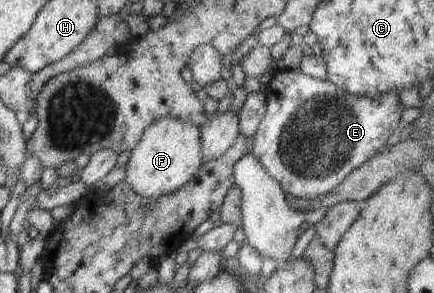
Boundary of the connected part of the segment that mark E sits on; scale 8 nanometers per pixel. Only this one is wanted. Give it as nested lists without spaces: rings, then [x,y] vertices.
[[[300,68],[275,71],[267,85],[266,113],[253,135],[251,153],[281,185],[284,194],[310,201],[334,191],[354,168],[374,157],[388,137],[398,128],[405,107],[399,94],[388,92],[376,96],[355,96],[331,81],[304,74]]]

